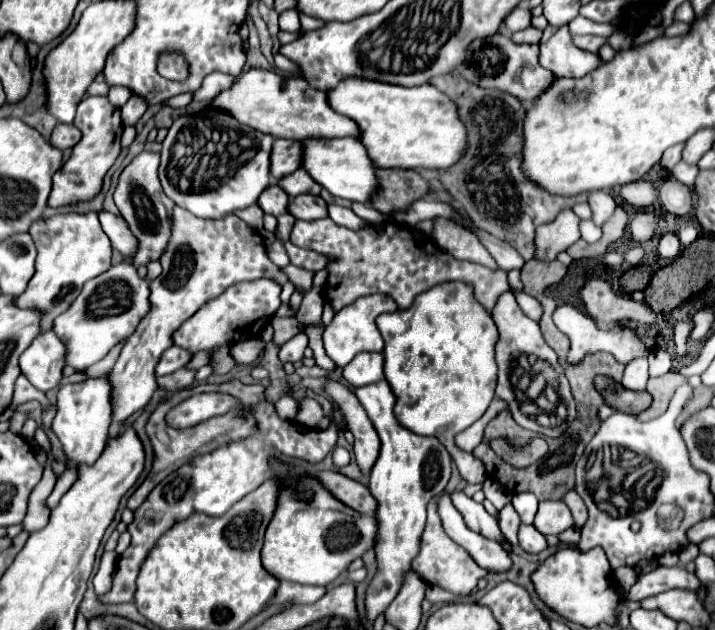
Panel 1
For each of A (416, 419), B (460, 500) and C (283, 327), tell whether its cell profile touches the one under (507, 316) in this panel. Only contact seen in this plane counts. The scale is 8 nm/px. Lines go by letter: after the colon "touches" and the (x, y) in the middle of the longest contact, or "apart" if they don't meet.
A: touches (494, 352)
B: apart
C: apart

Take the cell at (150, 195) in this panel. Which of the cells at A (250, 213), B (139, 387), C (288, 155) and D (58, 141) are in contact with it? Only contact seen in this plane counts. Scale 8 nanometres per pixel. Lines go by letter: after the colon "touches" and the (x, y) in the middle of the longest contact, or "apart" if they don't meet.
A: apart
B: touches (170, 235)
C: apart
D: apart

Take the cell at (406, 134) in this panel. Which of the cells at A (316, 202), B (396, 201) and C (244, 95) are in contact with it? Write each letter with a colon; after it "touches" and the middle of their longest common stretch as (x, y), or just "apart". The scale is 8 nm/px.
A: apart
B: touches (397, 168)
C: touches (342, 114)

